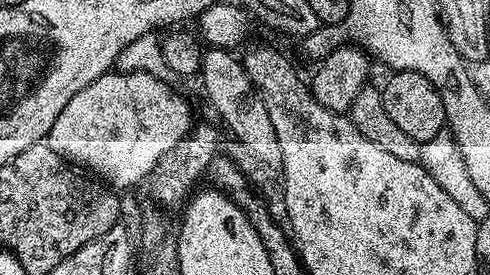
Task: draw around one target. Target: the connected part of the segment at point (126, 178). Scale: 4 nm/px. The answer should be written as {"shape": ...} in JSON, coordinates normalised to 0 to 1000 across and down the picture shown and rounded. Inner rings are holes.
{"shape":[[[243,251],[200,280],[184,309],[176,309],[167,338],[151,338],[151,353],[135,367],[135,396],[118,411],[118,440],[110,440],[98,487],[98,535],[110,542],[110,556],[137,578],[141,593],[161,600],[173,625],[202,644],[231,684],[247,687],[245,680],[269,680],[276,665],[292,669],[314,600],[322,600],[322,585],[331,585],[331,571],[339,571],[339,556],[347,556],[347,542],[355,542],[363,513],[380,502],[396,458],[390,382],[363,335],[349,331],[335,298],[329,276],[308,273],[296,258]]]}

